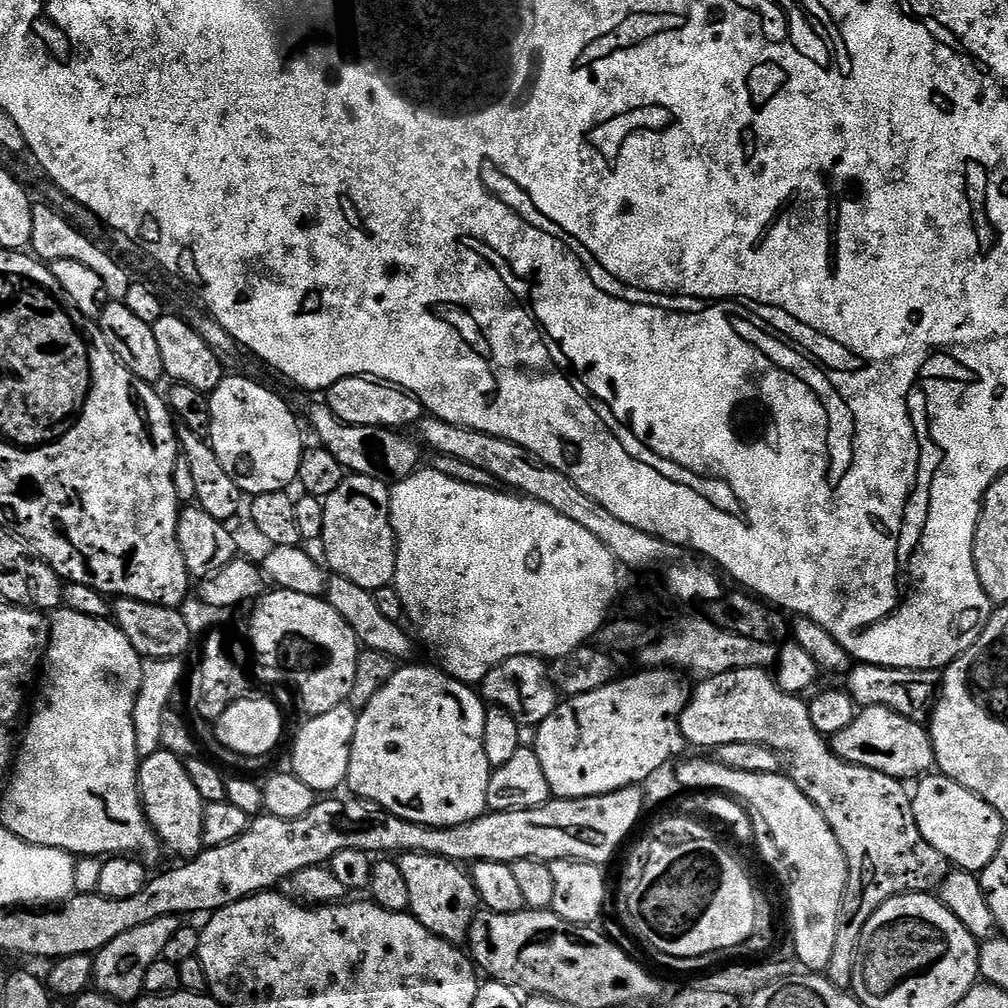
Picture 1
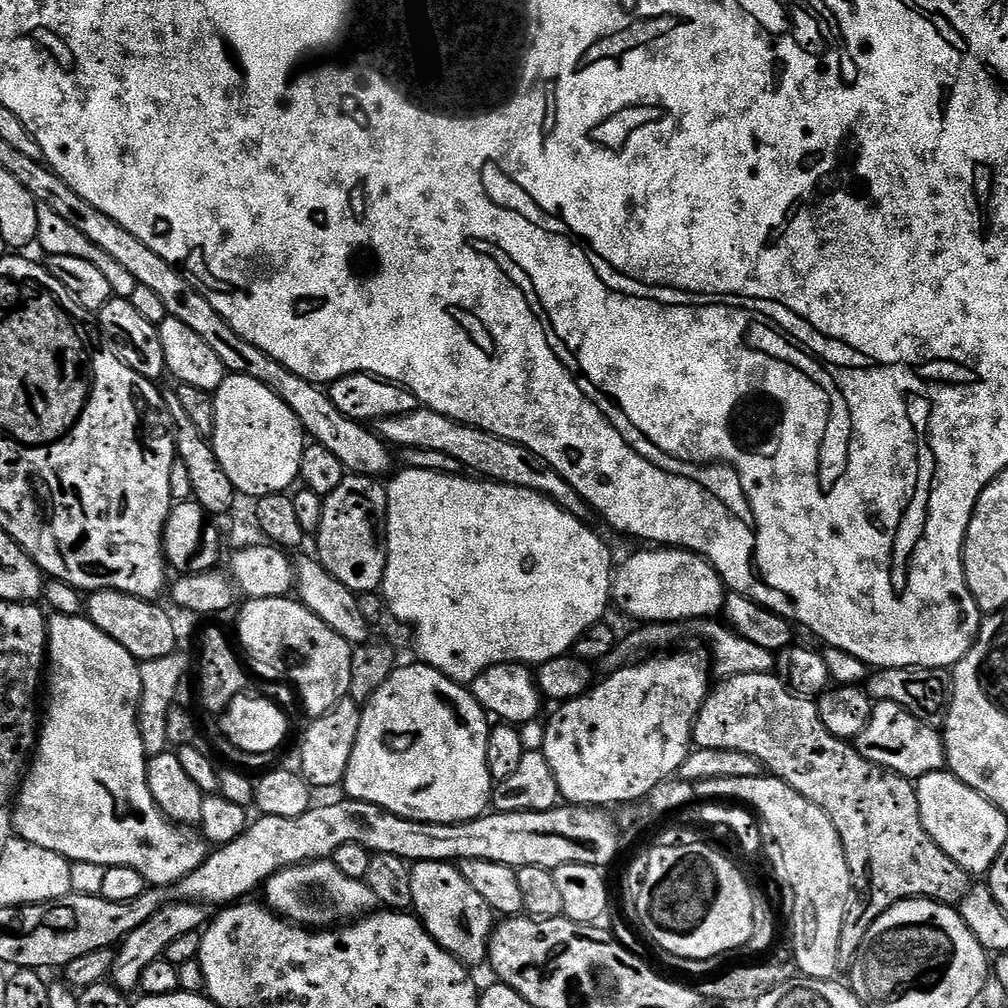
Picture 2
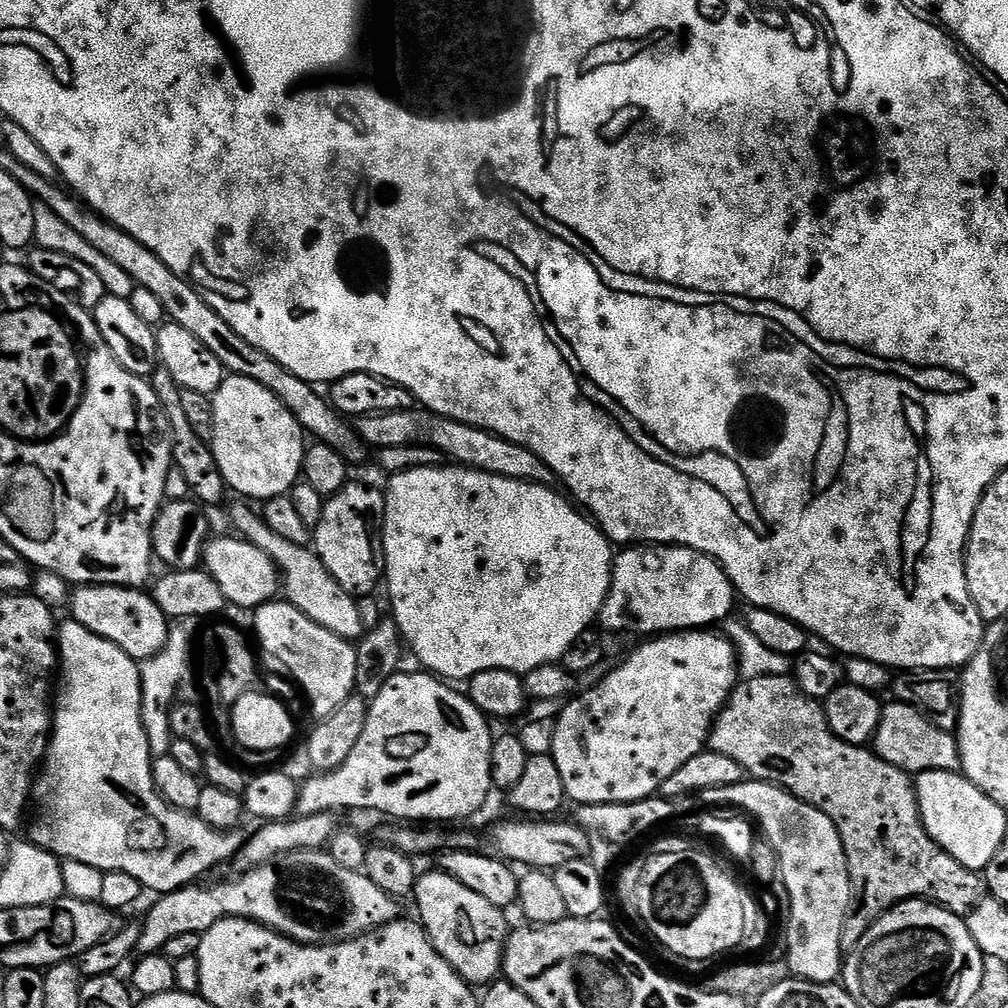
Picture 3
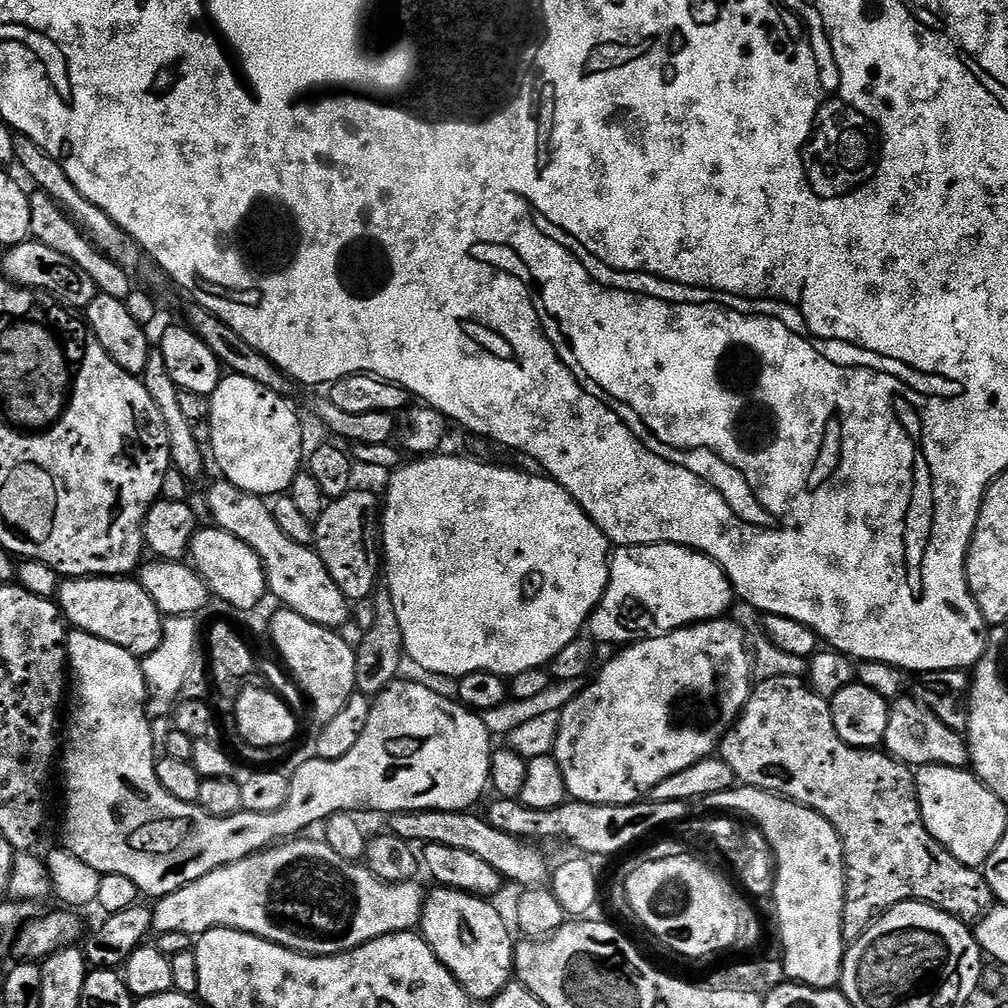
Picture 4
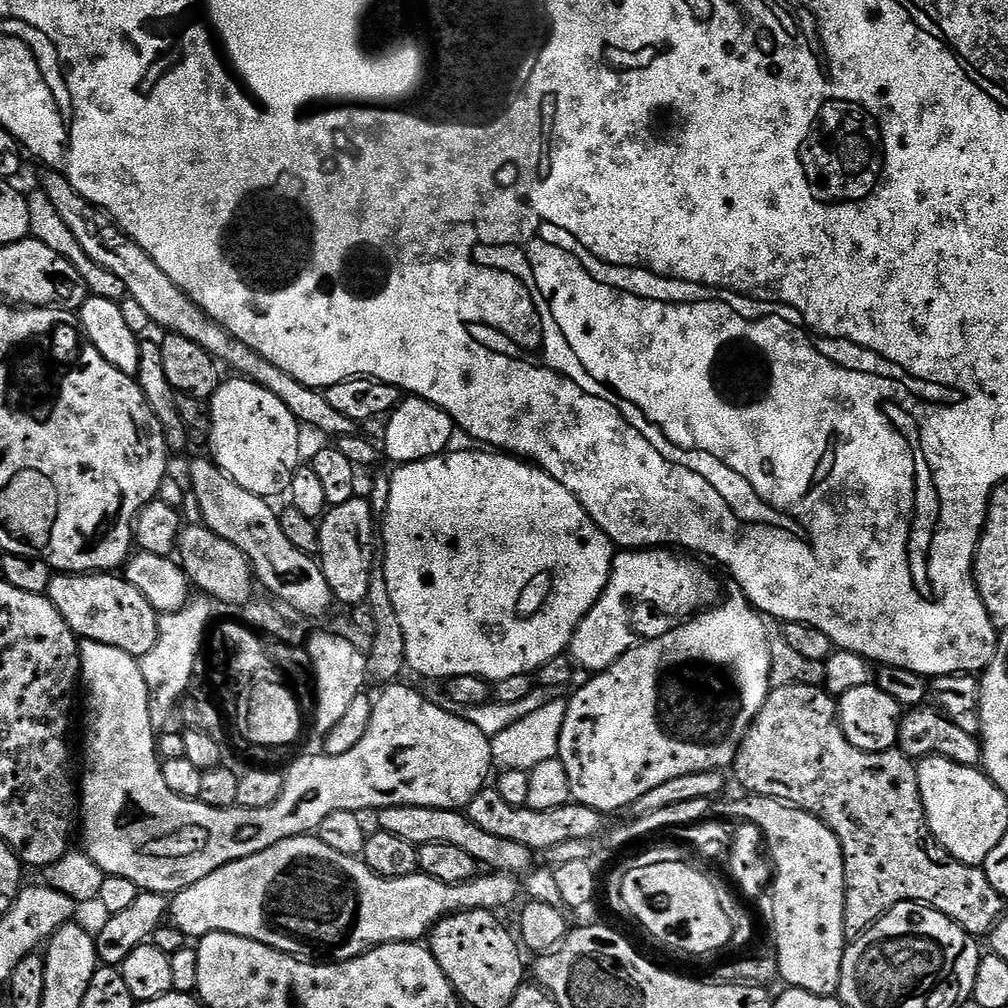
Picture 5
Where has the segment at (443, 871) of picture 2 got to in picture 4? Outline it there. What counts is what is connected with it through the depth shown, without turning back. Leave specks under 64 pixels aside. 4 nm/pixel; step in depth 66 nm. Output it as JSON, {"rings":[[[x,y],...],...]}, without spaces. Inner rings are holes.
{"rings":[[[436,886],[433,887],[433,889],[433,892],[429,891],[424,898],[424,912],[420,916],[420,922],[418,925],[419,935],[423,936],[424,941],[430,946],[430,950],[434,950],[434,954],[442,962],[442,966],[446,966],[446,970],[452,972],[452,977],[463,986],[466,990],[466,994],[471,996],[473,1001],[480,1002],[480,1000],[484,1000],[484,1002],[491,1002],[507,984],[513,983],[514,980],[514,969],[516,967],[516,944],[514,943],[514,939],[512,940],[513,929],[510,927],[510,924],[510,929],[508,929],[508,924],[504,921],[503,914],[492,905],[493,901],[491,899],[482,896],[473,896],[471,892],[460,892],[456,888],[442,888]]]}

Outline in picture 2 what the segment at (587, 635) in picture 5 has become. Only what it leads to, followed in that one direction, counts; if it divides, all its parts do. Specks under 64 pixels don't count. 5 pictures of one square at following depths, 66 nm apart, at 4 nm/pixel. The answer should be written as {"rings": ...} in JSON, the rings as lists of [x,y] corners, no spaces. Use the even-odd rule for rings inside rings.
{"rings":[[[645,548],[626,559],[613,575],[613,601],[641,623],[679,623],[709,619],[723,611],[727,589],[703,556],[687,549]]]}

